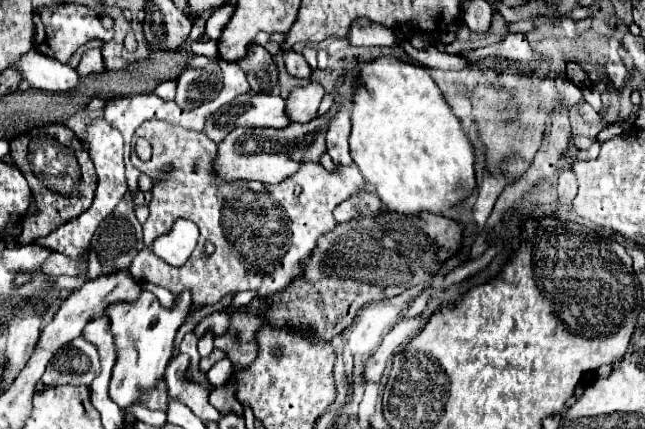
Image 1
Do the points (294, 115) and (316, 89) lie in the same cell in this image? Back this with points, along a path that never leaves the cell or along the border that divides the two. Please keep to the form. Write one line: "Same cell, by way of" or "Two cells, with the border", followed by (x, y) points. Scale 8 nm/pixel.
Same cell, by way of (302, 101)

